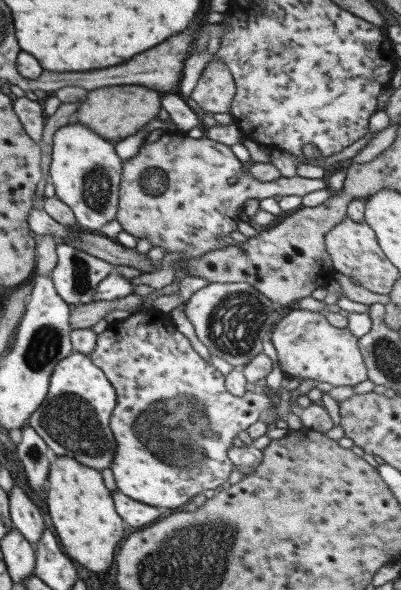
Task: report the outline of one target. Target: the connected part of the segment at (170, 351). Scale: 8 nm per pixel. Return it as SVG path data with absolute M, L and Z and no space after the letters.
M151 306L107 324L106 329L96 335L95 346L88 357L115 390L116 402L108 427L116 450L108 467L113 472L117 490L148 506L175 510L196 494L219 488L231 472L227 449L233 446L233 439L265 413L271 412L277 419L284 420L291 431L302 428L296 414L279 412L265 393L255 394L248 387L243 396L229 394L224 386L224 376L193 350L189 340L175 329L169 314Z

